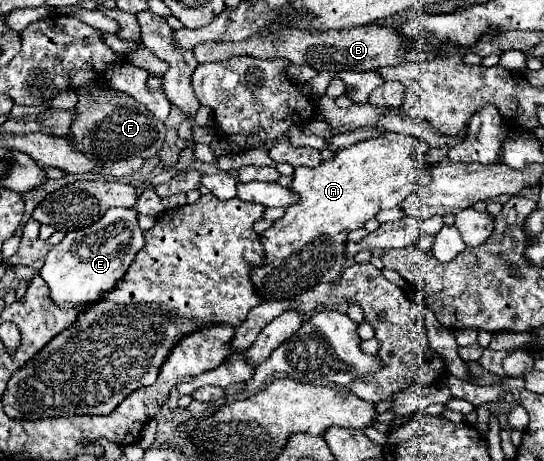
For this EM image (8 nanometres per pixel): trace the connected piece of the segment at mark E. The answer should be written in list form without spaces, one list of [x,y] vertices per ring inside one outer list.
[[[112,207],[94,225],[66,233],[62,243],[52,247],[46,255],[46,263],[40,269],[40,275],[48,283],[50,297],[56,301],[56,305],[86,305],[116,285],[142,247],[144,235],[138,229],[138,211],[134,207]]]

